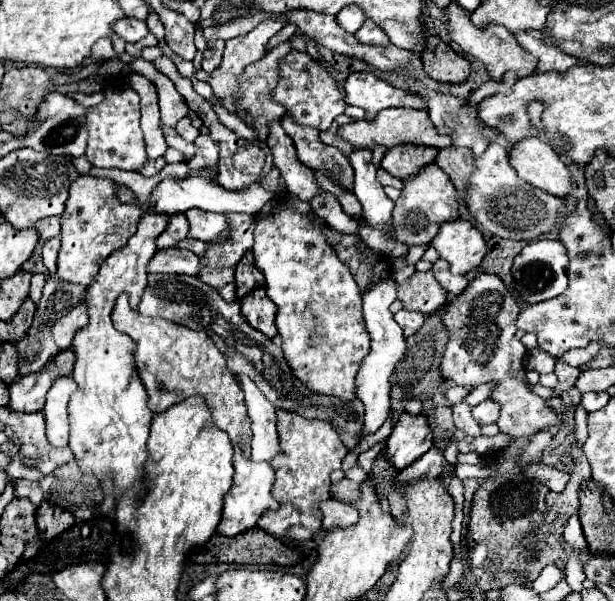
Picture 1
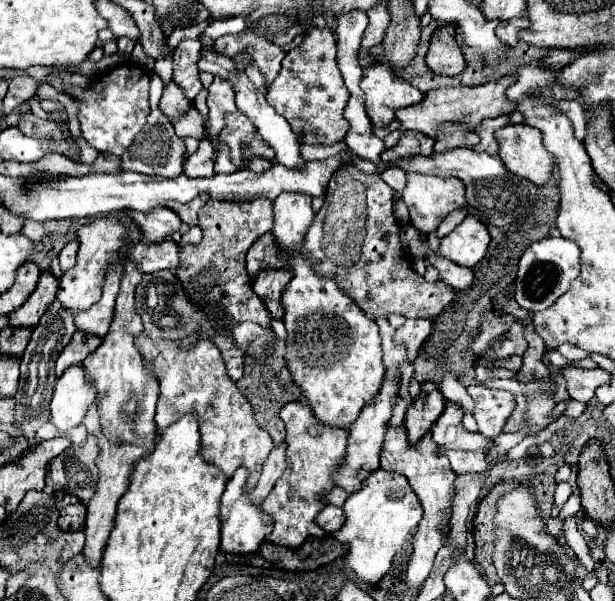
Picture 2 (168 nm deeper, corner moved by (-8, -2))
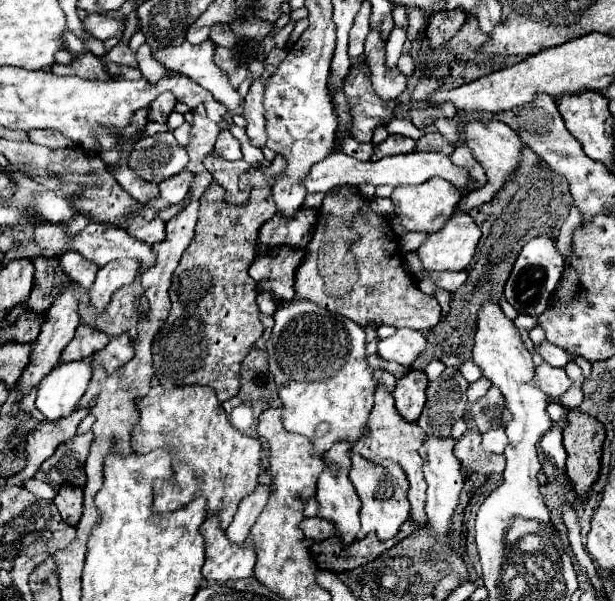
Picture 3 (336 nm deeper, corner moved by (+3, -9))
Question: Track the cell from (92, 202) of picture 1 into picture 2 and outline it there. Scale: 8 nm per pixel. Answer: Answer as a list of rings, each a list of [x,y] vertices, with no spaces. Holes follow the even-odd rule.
[[[99,218],[91,224],[85,224],[79,228],[79,254],[77,264],[63,274],[57,300],[61,306],[73,314],[79,314],[83,310],[89,310],[99,298],[103,288],[103,278],[107,266],[115,260],[119,248],[125,244],[125,226],[117,218]]]

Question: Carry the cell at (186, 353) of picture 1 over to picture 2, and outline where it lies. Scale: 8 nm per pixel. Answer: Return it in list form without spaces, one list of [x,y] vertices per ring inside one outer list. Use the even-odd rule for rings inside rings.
[[[145,332],[135,338],[137,350],[143,354],[145,366],[155,374],[159,382],[159,400],[155,410],[155,426],[159,432],[185,414],[195,414],[201,420],[203,460],[221,468],[231,478],[239,466],[249,470],[247,490],[255,486],[261,474],[261,466],[273,450],[271,436],[261,430],[253,420],[253,408],[243,398],[235,382],[225,370],[225,362],[215,344],[201,340],[189,352],[183,352],[173,340],[151,340]]]

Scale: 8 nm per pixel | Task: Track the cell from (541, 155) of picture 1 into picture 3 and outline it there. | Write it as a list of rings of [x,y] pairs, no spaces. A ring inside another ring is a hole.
[[[496,119],[486,121],[486,123],[482,123],[482,121],[472,121],[472,123],[468,123],[468,125],[462,129],[462,137],[464,137],[466,145],[472,149],[476,161],[484,167],[486,177],[488,177],[488,181],[486,181],[484,187],[480,187],[480,189],[474,191],[474,193],[462,195],[462,199],[460,199],[458,207],[456,207],[456,211],[466,211],[466,213],[468,213],[470,209],[474,209],[474,207],[478,207],[478,205],[490,201],[490,197],[494,197],[494,193],[500,191],[500,187],[504,187],[504,183],[514,177],[516,169],[520,167],[520,153],[522,153],[522,149],[524,149],[524,143],[520,141],[520,135],[518,135],[516,131],[512,131],[506,123],[500,123],[500,121],[496,121]]]

